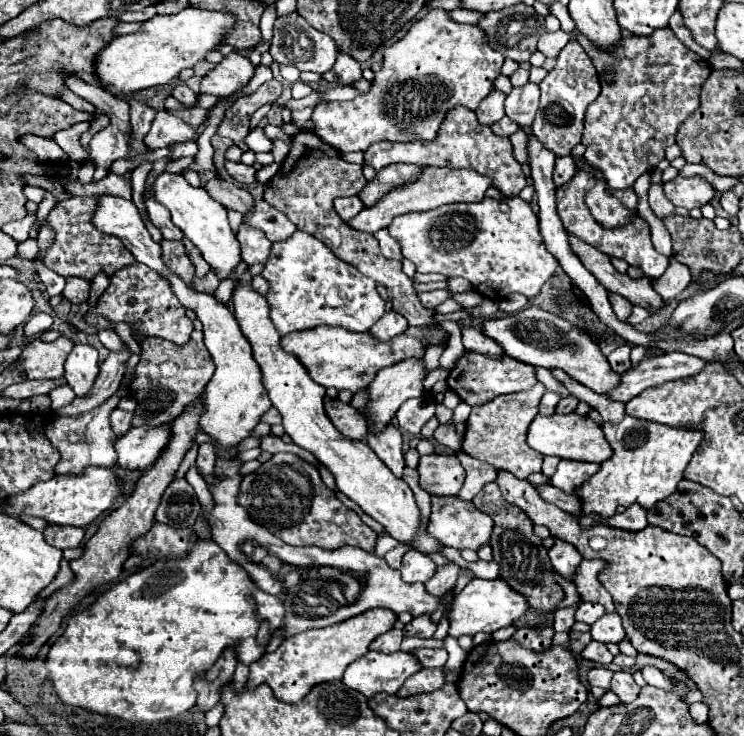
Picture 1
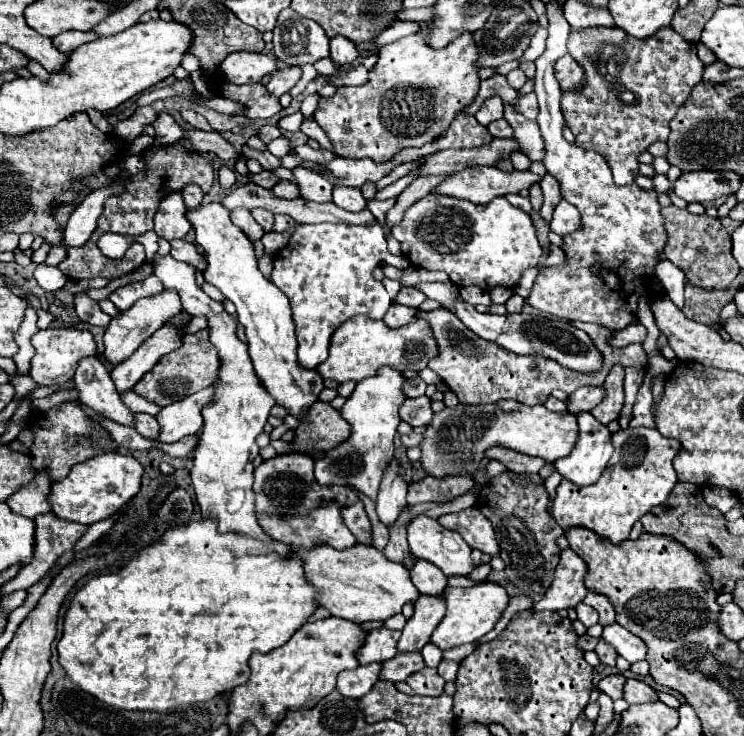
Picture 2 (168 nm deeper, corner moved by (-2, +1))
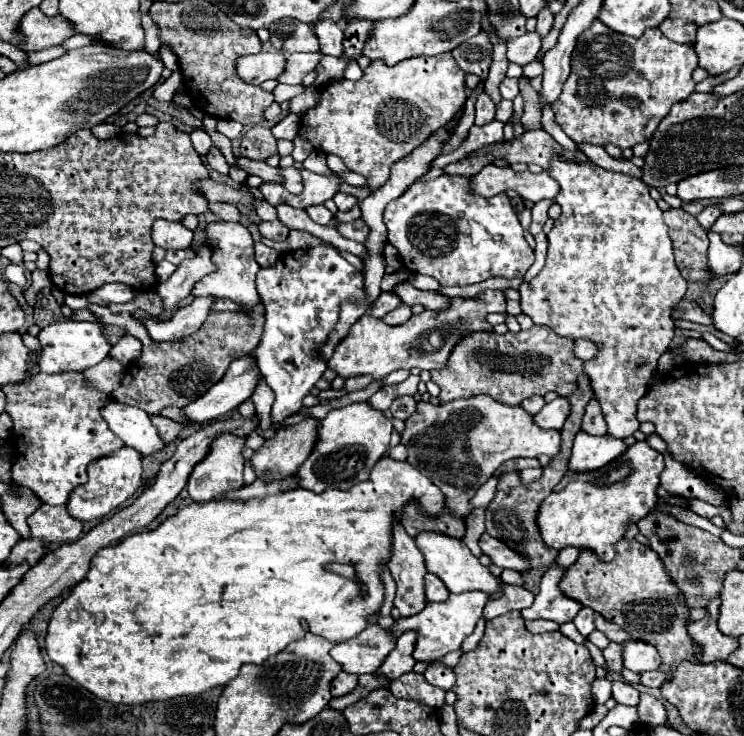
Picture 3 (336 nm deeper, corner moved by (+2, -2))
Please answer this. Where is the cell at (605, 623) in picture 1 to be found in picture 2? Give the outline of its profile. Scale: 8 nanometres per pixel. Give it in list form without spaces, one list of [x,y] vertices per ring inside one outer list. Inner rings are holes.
[[[618,623],[606,625],[604,633],[602,633],[602,639],[606,643],[610,643],[618,651],[618,655],[622,655],[630,663],[642,661],[646,657],[644,641],[640,637],[632,635],[630,631],[624,631],[624,627],[620,627]]]

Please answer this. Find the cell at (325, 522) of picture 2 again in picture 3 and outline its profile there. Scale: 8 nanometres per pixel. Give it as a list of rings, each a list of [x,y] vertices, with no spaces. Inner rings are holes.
[[[388,456],[380,458],[376,462],[374,470],[370,470],[368,480],[348,488],[348,490],[324,490],[322,494],[316,494],[306,488],[292,488],[288,492],[264,496],[264,498],[250,498],[250,500],[212,500],[206,504],[192,502],[190,506],[180,508],[174,516],[166,518],[156,530],[140,532],[126,536],[116,546],[106,546],[92,558],[92,566],[82,582],[78,582],[68,598],[64,598],[56,610],[52,612],[52,618],[48,622],[46,630],[46,652],[48,656],[60,664],[66,674],[80,682],[86,690],[96,694],[98,698],[104,698],[112,704],[142,704],[152,700],[170,700],[176,696],[198,696],[206,690],[212,690],[216,686],[226,686],[232,678],[238,676],[238,670],[242,664],[262,664],[268,656],[274,656],[282,652],[290,642],[296,642],[304,638],[304,626],[302,620],[308,624],[308,632],[322,636],[334,644],[346,642],[348,638],[354,638],[360,630],[366,628],[368,618],[372,614],[378,614],[384,602],[384,582],[382,582],[382,566],[390,562],[392,554],[392,528],[394,522],[402,522],[402,508],[408,502],[418,502],[418,512],[428,516],[440,516],[446,508],[446,498],[442,490],[432,484],[420,470],[410,466],[408,462],[396,462]],[[338,562],[338,564],[352,564],[356,570],[354,578],[338,576],[330,570],[326,570],[326,564]]]

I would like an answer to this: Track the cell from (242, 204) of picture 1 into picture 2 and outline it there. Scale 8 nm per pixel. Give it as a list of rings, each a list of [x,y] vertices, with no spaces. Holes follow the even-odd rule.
[[[258,209],[258,213],[252,213],[252,217],[262,225],[264,231],[272,231],[272,223],[274,223],[274,215],[268,209]]]

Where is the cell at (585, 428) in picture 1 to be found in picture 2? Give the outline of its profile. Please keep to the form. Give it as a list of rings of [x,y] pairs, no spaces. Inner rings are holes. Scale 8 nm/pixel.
[[[458,403],[452,409],[434,413],[432,423],[424,431],[422,449],[422,467],[428,475],[470,475],[474,477],[478,461],[484,457],[486,447],[504,445],[524,455],[542,457],[544,461],[554,463],[560,457],[572,453],[576,439],[580,435],[574,415],[552,413],[544,405],[522,405],[518,411],[504,413],[494,403],[488,405],[462,405]]]

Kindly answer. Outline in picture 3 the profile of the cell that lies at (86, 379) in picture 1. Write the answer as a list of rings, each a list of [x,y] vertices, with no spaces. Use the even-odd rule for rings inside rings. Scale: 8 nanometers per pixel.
[[[110,402],[102,410],[102,416],[106,418],[110,430],[118,438],[122,438],[126,446],[138,450],[144,456],[160,452],[166,446],[158,430],[152,426],[150,416],[136,406],[124,406],[118,402]]]

